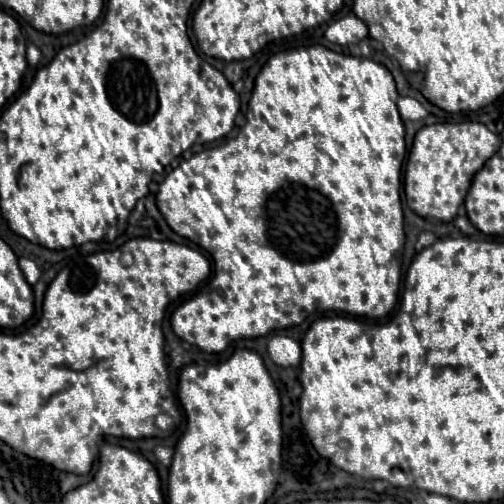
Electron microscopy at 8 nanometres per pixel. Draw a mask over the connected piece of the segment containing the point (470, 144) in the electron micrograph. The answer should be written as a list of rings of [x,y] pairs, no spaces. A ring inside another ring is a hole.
[[[436,123],[422,127],[408,155],[404,173],[404,191],[408,207],[420,217],[434,217],[450,223],[472,185],[474,175],[484,163],[500,149],[500,137],[486,129],[482,123]],[[410,191],[410,197],[408,197]]]

